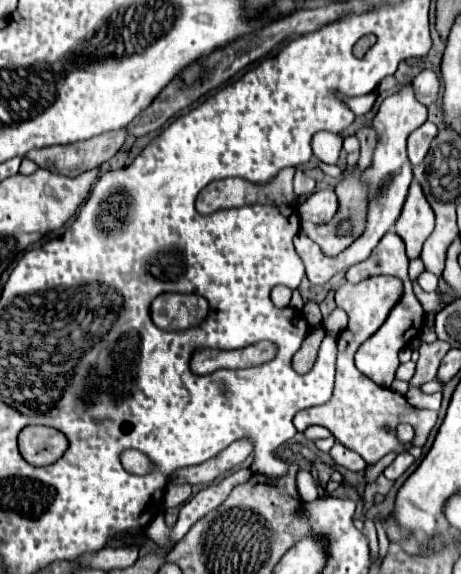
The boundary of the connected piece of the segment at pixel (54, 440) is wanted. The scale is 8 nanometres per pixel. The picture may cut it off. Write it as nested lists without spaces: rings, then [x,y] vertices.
[[[26,427],[18,437],[22,457],[36,467],[56,463],[68,449],[66,437],[52,427]]]

